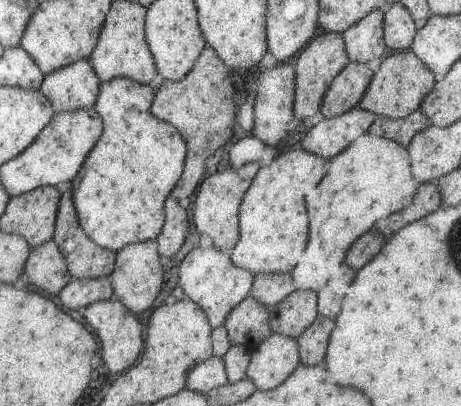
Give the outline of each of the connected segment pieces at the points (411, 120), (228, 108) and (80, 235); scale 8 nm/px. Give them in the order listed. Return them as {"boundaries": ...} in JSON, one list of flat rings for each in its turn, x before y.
{"boundaries":[[[418,109,403,119,376,117,367,133,372,136,393,140,395,143,406,148,409,145,409,140,416,133,422,132,429,126,431,125,427,118]],[[208,45,199,54,194,68,182,80,160,80,155,87,150,114,159,120,171,122,187,142,183,174,169,194,175,201,190,197,199,182,203,181,205,159,231,139,236,110,233,93,230,70,226,69]],[[71,187,63,193,61,198,54,242,62,249,63,256,66,257,68,263,69,272,71,272,74,279,91,280,103,278,114,271,116,253,101,248,87,237,80,224]]]}

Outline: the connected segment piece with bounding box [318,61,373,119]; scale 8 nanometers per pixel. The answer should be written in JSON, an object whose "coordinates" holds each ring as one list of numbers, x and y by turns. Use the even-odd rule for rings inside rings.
{"coordinates":[[350,61,337,74,323,96,319,113,325,119,337,117,358,105,373,74,367,64]]}

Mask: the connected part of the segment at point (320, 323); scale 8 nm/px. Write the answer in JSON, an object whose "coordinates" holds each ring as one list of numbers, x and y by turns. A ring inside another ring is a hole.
{"coordinates":[[317,314,315,321,303,330,303,333,296,339,300,365,321,364,333,326,333,319]]}

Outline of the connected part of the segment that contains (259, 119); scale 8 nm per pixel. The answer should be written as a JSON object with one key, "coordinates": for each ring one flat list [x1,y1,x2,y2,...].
{"coordinates":[[292,61,279,63,273,68,265,69,259,75,257,93,253,104,253,129,251,136,263,142,266,146,275,147,283,142,288,133,287,125,294,117,292,105,294,104,294,66]]}

